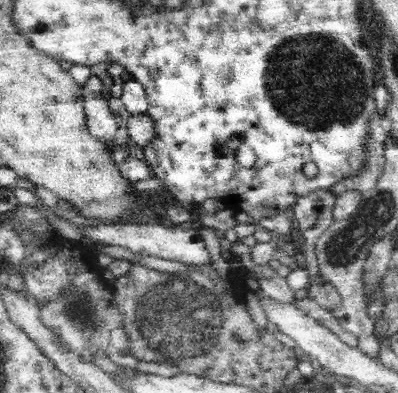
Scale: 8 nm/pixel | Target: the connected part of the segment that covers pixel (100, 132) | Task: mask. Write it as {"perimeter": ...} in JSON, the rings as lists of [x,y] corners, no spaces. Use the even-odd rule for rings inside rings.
{"perimeter":[[[84,87],[80,89],[80,93],[91,137],[108,145],[114,145],[116,129],[120,123],[119,118],[110,110],[109,99],[103,97],[103,92],[92,93]]]}

